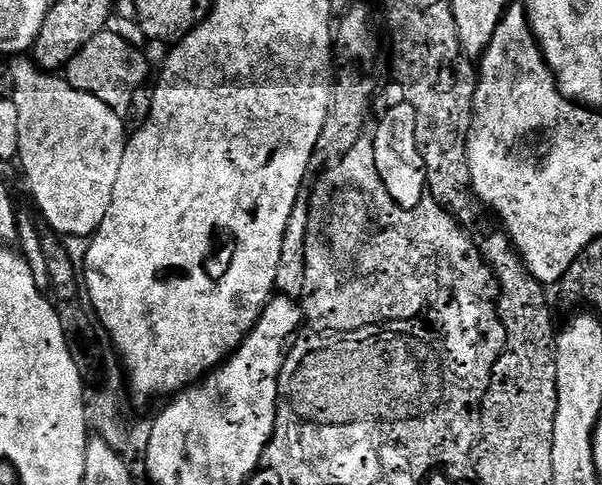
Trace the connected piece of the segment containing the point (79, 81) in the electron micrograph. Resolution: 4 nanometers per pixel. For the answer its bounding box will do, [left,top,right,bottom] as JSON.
[65,31,148,110]

